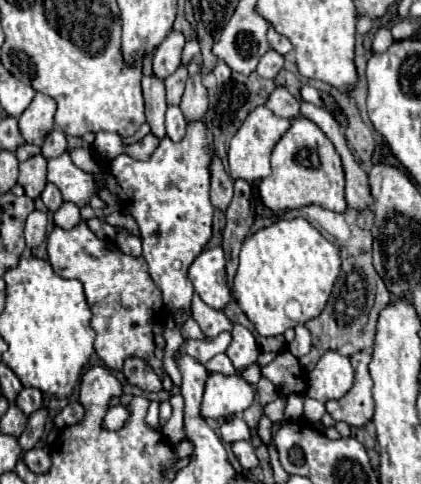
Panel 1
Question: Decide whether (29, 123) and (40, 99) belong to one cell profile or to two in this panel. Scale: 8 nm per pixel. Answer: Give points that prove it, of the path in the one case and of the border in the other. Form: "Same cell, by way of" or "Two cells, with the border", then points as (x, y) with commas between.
Same cell, by way of (37, 114)

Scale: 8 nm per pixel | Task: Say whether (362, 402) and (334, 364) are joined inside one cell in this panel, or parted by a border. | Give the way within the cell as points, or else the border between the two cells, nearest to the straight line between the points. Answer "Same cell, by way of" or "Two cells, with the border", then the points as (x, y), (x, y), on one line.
Two cells, with the border (325, 405), (331, 400), (343, 398), (353, 387), (354, 377), (350, 357)

